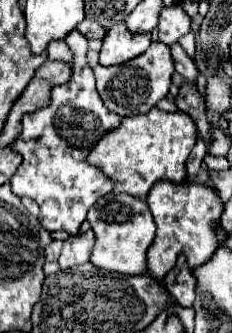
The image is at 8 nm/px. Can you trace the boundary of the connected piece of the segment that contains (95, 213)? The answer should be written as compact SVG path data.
M109 193L89 209L87 221L95 231L95 247L91 251L93 265L123 275L147 273L147 249L155 239L155 221L145 201L125 193Z

